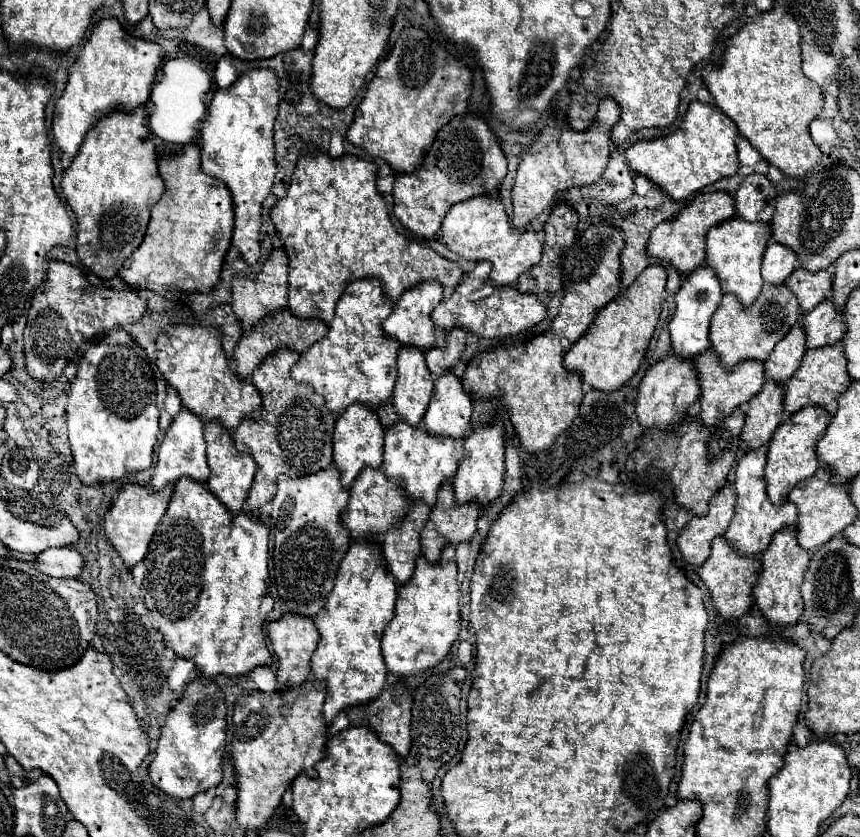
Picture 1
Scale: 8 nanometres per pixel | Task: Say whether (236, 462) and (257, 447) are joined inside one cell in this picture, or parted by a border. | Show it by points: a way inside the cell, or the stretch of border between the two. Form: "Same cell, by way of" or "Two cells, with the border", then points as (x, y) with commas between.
Two cells, with the border (232, 433), (235, 446), (242, 453), (251, 455), (257, 465), (256, 476), (250, 487), (250, 492), (245, 502), (245, 509)

